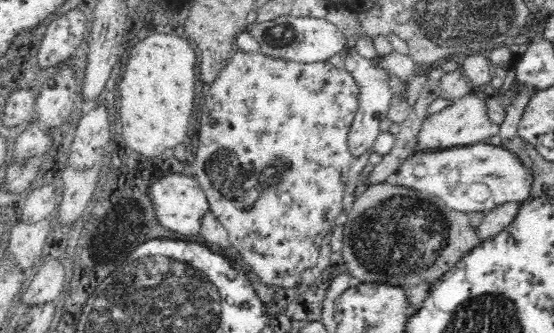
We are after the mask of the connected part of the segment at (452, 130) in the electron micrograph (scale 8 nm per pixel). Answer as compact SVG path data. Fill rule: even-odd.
M489 90L478 95L478 91L470 91L464 98L457 99L454 104L446 106L440 112L425 117L418 134L416 152L428 153L429 150L448 150L450 148L485 143L487 139L498 135L498 126L488 118L487 100Z

